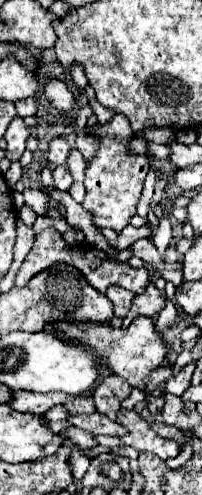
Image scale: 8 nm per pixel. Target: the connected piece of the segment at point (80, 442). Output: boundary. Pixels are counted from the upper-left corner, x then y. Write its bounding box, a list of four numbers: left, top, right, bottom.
[60,426,96,450]

